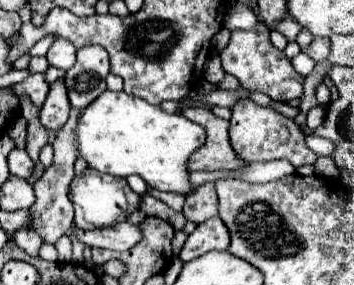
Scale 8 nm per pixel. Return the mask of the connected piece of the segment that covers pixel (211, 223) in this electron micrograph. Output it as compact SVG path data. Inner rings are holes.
M214 216L206 222L198 224L196 230L188 236L188 240L180 252L180 260L188 262L188 260L198 258L212 250L226 250L228 246L230 246L228 228L224 226L224 222L218 216Z

